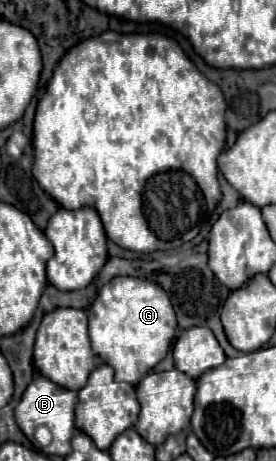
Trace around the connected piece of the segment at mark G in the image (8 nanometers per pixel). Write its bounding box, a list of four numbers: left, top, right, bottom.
[89,275,177,385]

